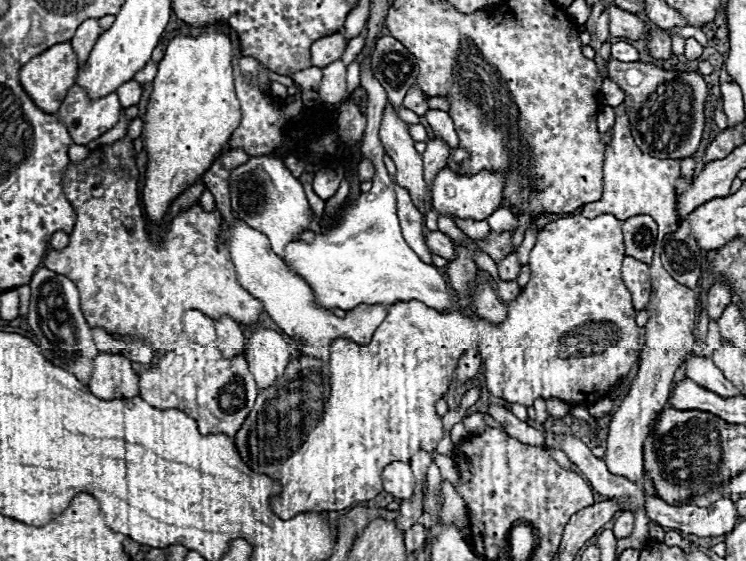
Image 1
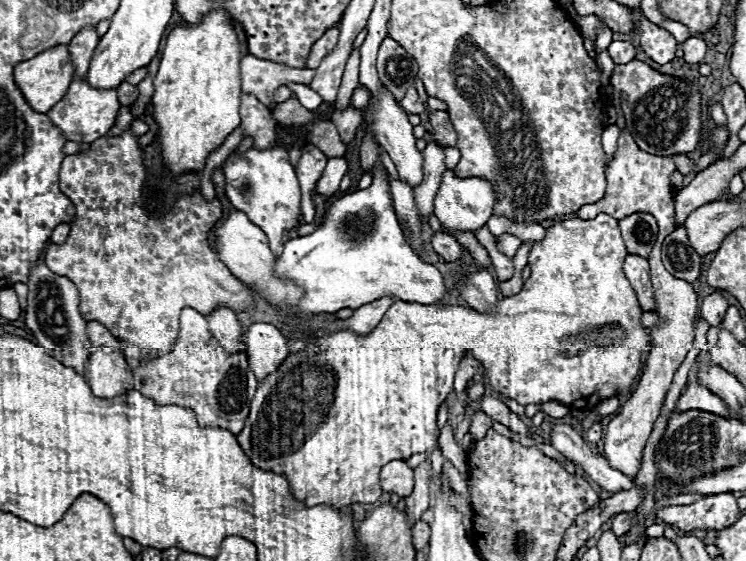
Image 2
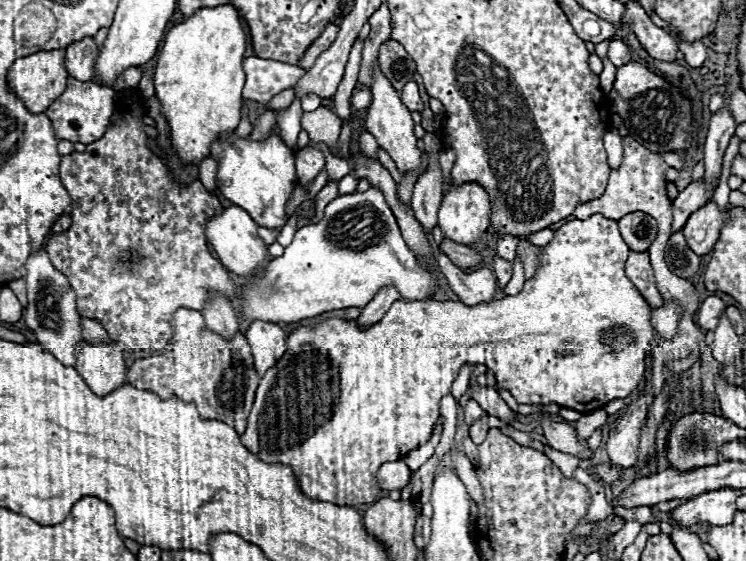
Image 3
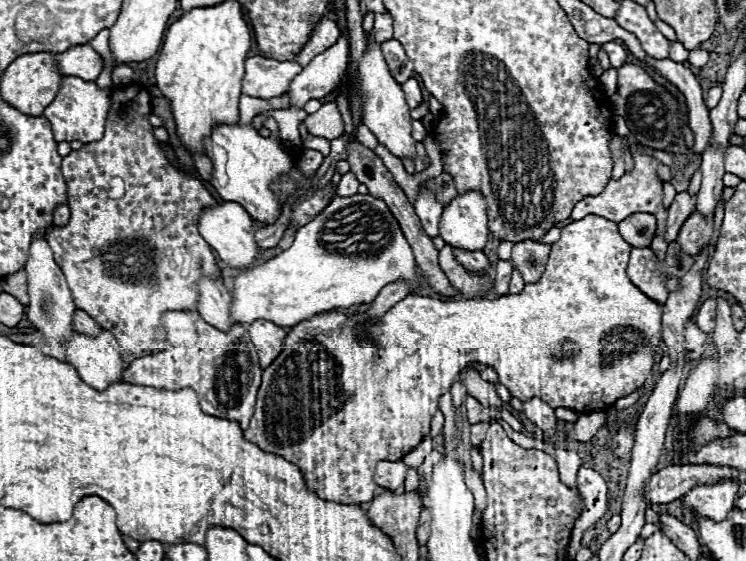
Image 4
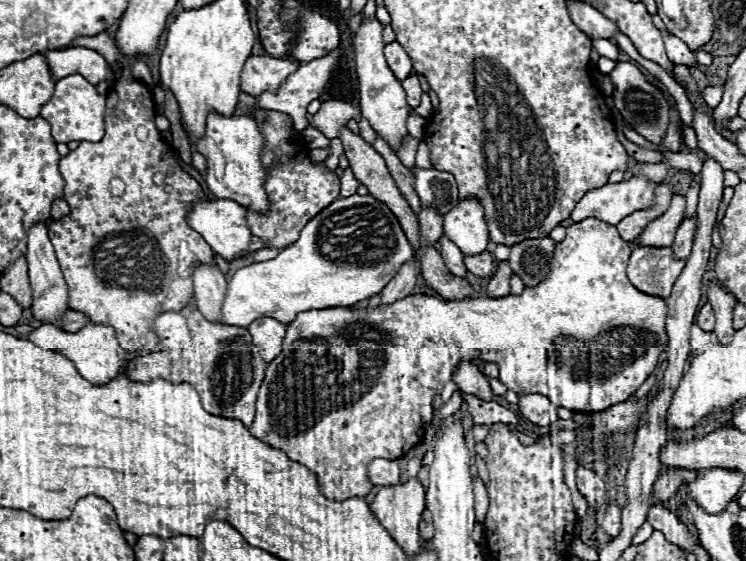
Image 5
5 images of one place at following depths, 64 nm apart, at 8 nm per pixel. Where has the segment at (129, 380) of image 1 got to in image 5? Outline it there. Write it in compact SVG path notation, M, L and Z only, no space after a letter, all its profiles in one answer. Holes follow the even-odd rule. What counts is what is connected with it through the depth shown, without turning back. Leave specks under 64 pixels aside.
M90 322L88 326L70 334L70 332L64 332L52 324L42 324L34 334L24 336L24 338L30 340L34 346L40 346L42 350L60 350L64 356L68 356L74 362L80 376L92 384L106 384L123 371L125 363L120 361L122 349L118 348L116 332L112 330L112 326Z

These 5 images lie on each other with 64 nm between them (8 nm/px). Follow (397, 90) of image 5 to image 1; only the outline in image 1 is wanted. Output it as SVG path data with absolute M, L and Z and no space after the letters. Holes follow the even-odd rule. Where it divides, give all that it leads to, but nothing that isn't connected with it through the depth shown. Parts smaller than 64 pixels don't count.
M386 102L382 124L380 124L380 140L386 154L396 164L396 182L404 186L414 204L422 214L430 210L430 198L426 196L426 182L422 174L422 156L414 148L414 140L408 132L408 124L398 118L398 112L390 102Z

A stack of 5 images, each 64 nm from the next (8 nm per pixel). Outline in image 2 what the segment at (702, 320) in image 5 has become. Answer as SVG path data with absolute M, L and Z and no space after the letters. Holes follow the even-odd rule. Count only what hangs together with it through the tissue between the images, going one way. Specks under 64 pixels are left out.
M714 292L710 296L704 298L702 306L700 306L700 318L706 320L710 326L720 326L724 314L726 314L728 302L724 300L724 296L720 292Z

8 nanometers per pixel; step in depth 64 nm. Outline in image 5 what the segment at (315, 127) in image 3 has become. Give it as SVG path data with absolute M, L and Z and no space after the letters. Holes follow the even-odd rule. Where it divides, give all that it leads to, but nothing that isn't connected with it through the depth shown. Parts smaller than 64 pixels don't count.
M328 100L312 116L310 126L318 128L326 138L338 138L340 136L340 126L346 124L350 118L356 118L358 114L360 114L360 106L358 104Z

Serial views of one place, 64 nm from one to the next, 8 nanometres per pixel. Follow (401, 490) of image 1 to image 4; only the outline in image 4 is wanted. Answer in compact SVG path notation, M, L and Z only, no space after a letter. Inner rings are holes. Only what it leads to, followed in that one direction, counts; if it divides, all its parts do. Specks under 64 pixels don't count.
M380 460L376 464L376 470L374 470L374 482L382 488L390 488L390 490L396 490L404 484L404 478L406 478L406 470L408 466L398 460L398 462L390 462L390 460Z

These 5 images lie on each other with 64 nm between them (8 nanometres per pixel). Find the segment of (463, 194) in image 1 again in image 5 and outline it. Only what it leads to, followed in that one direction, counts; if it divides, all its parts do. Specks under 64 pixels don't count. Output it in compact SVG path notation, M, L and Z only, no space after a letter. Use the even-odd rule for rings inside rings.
M474 198L458 202L444 216L444 234L464 254L482 254L488 244L488 226L480 202Z

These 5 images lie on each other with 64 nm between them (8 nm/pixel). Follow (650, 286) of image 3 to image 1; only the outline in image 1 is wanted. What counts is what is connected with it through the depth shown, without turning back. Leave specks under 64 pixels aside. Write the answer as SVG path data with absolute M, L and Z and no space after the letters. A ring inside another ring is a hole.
M626 256L622 262L622 280L626 284L626 288L632 292L632 300L634 300L634 308L636 310L644 310L650 302L650 272L648 272L648 264Z

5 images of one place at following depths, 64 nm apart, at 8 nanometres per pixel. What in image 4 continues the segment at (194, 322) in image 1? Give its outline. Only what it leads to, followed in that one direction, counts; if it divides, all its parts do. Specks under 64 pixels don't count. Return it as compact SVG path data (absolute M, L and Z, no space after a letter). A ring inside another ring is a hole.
M172 310L162 316L162 326L166 330L166 344L180 344L184 334L196 334L194 320L198 318L196 312L186 310Z

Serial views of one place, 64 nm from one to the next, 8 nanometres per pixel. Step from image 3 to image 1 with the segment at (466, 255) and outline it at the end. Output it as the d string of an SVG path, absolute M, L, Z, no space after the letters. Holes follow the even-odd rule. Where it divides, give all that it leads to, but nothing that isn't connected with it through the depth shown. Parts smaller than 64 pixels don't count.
M430 232L426 236L426 246L430 248L432 254L438 254L438 256L442 256L446 260L452 260L456 256L454 242L446 234L442 234L442 232Z

